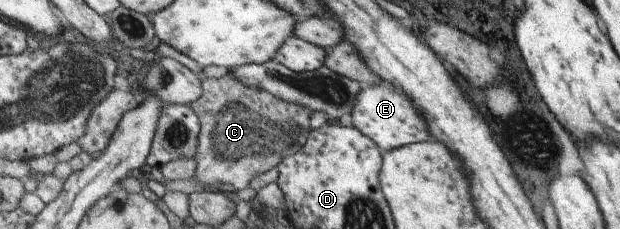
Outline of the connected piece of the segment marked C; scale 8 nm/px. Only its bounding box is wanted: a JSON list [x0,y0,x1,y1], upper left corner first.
[191,73,313,190]

